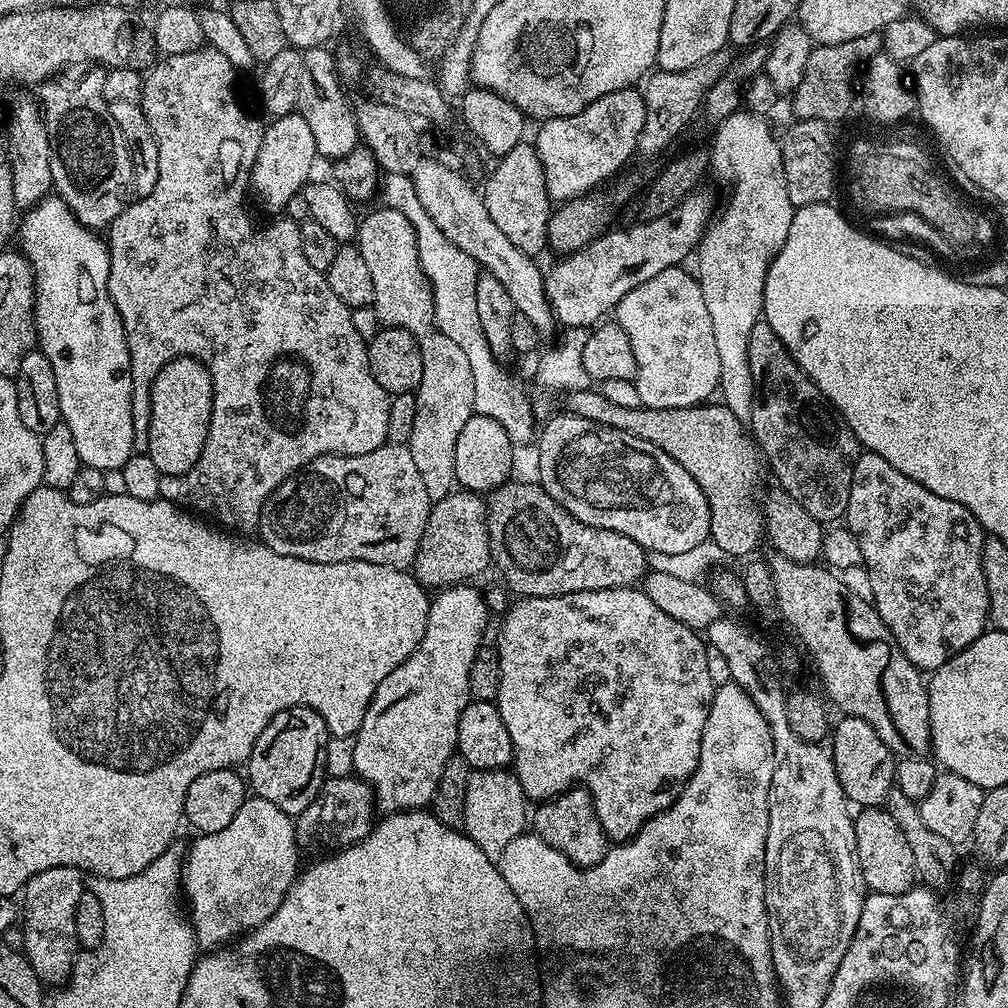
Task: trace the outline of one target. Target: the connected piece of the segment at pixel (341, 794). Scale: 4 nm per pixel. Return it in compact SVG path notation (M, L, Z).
M353 774L325 779L314 802L310 802L310 806L306 806L306 810L302 810L302 814L295 817L296 847L304 854L331 854L358 843L374 827L372 808L374 812L372 787L359 776Z

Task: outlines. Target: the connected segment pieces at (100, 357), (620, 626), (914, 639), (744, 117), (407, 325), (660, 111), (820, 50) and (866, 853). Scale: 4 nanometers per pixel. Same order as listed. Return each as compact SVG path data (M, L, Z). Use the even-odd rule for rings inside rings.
M52 194L40 201L33 208L23 213L18 224L18 240L20 236L19 251L28 259L33 274L36 275L36 338L39 351L50 358L50 366L54 366L54 382L58 382L58 406L60 418L63 423L70 426L70 434L74 434L74 446L78 449L78 458L83 467L96 467L105 474L115 473L123 468L132 455L134 455L134 422L132 421L132 375L130 374L130 350L126 342L126 330L122 326L122 318L110 298L108 279L110 278L110 258L108 246L103 239L100 240L93 229L88 228L66 206L66 202L59 196Z
M636 586L582 590L561 596L526 596L515 602L517 604L505 614L504 621L500 624L500 633L494 641L500 663L498 694L494 703L498 714L502 714L502 722L506 722L506 730L510 733L512 764L518 782L525 796L532 802L550 800L568 788L587 788L588 793L592 795L598 820L602 822L602 830L608 835L609 841L631 840L645 822L658 813L665 812L679 798L700 761L702 730L706 726L714 691L710 670L706 667L705 641L697 629L682 626L682 622L670 618L670 614L658 610L652 599Z
M864 450L856 460L854 474L850 482L846 526L854 534L854 538L858 538L858 546L862 550L862 568L863 571L868 571L868 588L872 591L871 603L882 618L882 622L886 622L890 634L894 634L898 646L906 654L908 661L915 668L921 670L940 668L950 658L954 658L954 654L958 654L963 648L970 646L970 642L978 639L989 627L986 574L982 570L982 546L986 533L984 527L976 521L974 514L970 514L970 510L966 506L962 506L958 502L950 502L950 498L938 498L938 494L926 490L926 486L922 486L918 482L906 478L906 474L894 470L894 466L890 466L890 462L886 462L886 458Z
M733 110L725 120L719 121L715 125L716 137L712 140L712 148L710 147L710 168L714 173L717 172L724 180L732 183L732 197L728 200L728 205L724 209L719 209L718 215L705 228L703 236L700 238L700 246L694 253L694 261L696 260L695 275L698 277L702 286L702 298L706 302L706 311L710 313L710 322L714 322L714 342L718 345L718 360L720 362L720 387L719 395L722 397L723 404L730 410L734 410L734 414L739 420L747 421L752 415L752 404L756 400L756 383L750 374L750 366L748 365L748 339L750 338L750 330L754 330L754 326L764 315L764 287L766 286L766 274L769 266L772 265L772 257L777 256L782 250L782 246L786 242L786 238L790 234L790 226L794 223L794 209L790 202L790 194L786 190L786 174L784 173L784 154L782 144L779 139L772 137L772 132L768 129L768 124L763 115L757 114L749 110Z
M379 207L365 216L363 213L354 243L374 281L371 307L375 308L381 325L410 330L410 334L418 338L418 346L422 350L422 382L414 393L414 430L410 430L406 447L410 450L410 458L414 458L414 466L418 466L418 474L422 474L426 494L435 502L446 498L457 487L454 446L458 442L458 434L462 434L462 426L470 422L476 411L474 373L465 352L436 327L434 294L418 258L416 235L414 226L410 226L410 218L393 208Z
M717 54L698 62L696 66L681 72L664 72L656 70L643 81L642 95L646 106L646 122L642 126L642 134L638 141L641 153L652 156L660 152L688 123L695 112L701 111L710 86L718 82L720 75L727 69L730 60L724 54Z
M880 32L866 34L862 38L850 38L850 42L822 44L813 47L804 67L802 82L791 93L793 117L796 120L840 120L854 108L854 85L858 73L874 56L881 55L882 36Z
M887 807L860 808L855 813L854 823L856 825L856 853L865 885L872 892L881 892L891 896L910 891L918 880L914 854L910 854L910 842L906 842L906 834L902 834L902 829L898 826L898 822L894 822Z

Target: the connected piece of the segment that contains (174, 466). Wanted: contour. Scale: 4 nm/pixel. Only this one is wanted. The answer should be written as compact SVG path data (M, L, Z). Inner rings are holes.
M179 356L162 368L151 384L151 416L146 455L165 476L184 476L205 448L213 414L213 380L209 370L192 356Z

